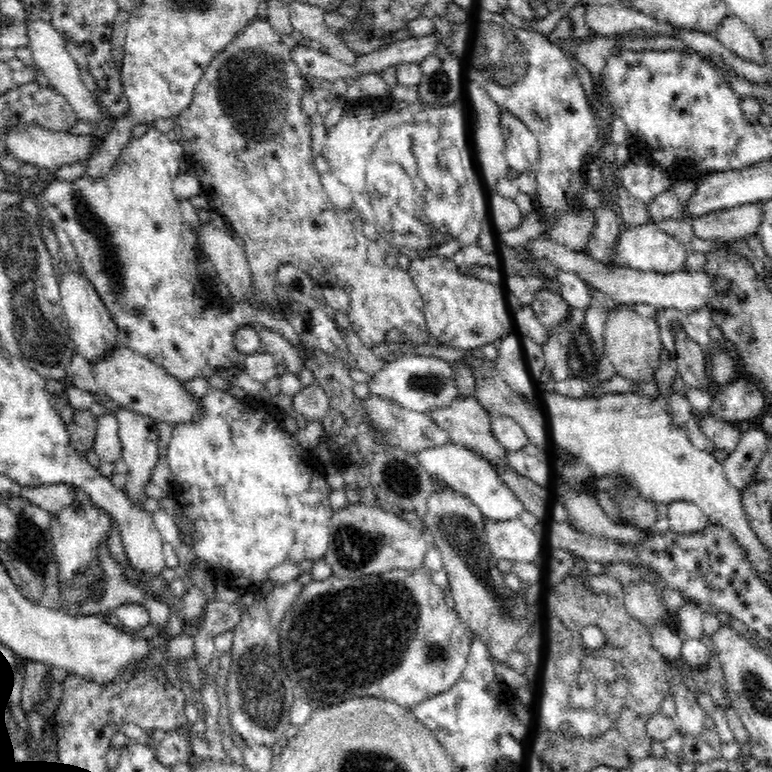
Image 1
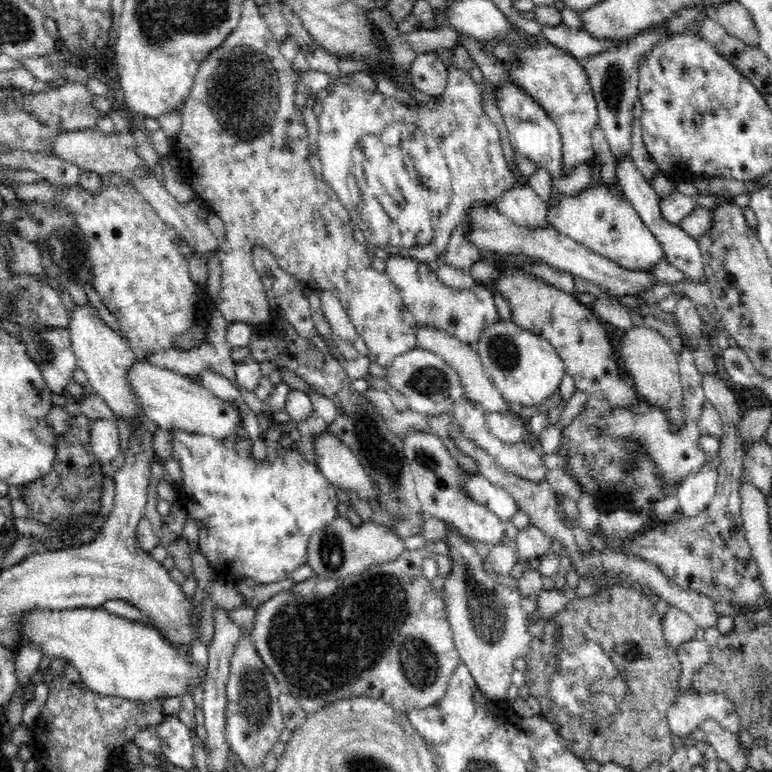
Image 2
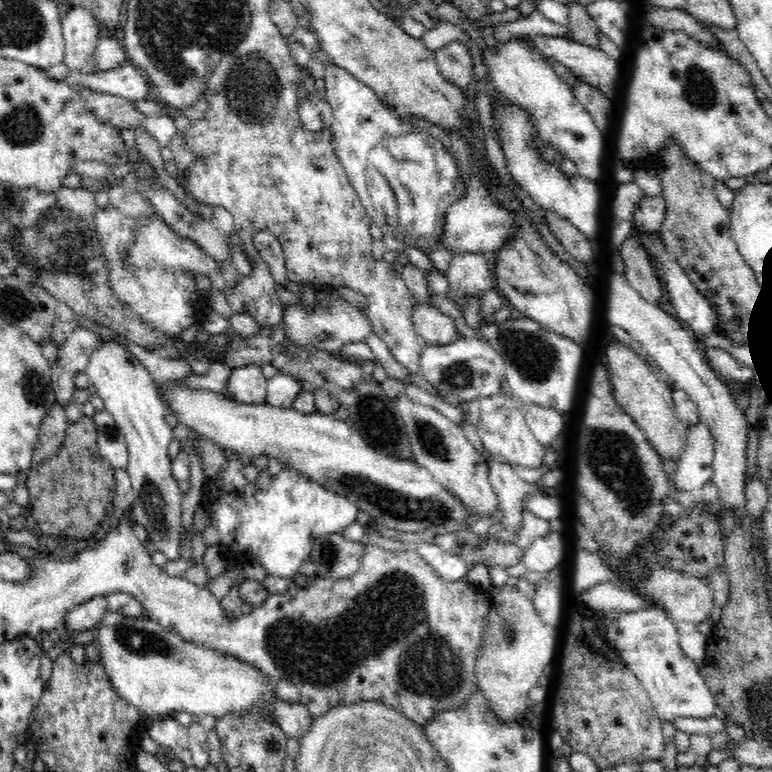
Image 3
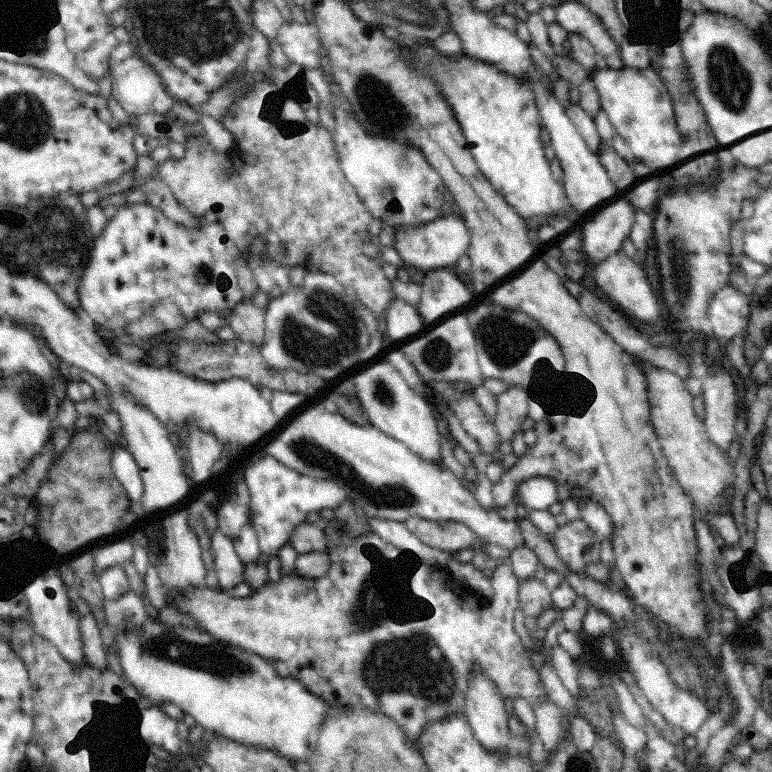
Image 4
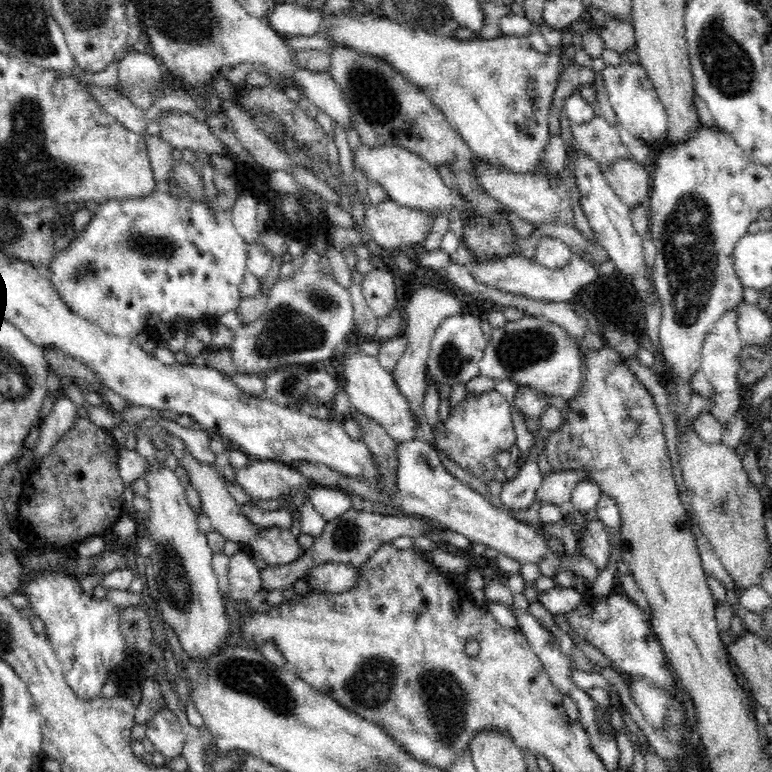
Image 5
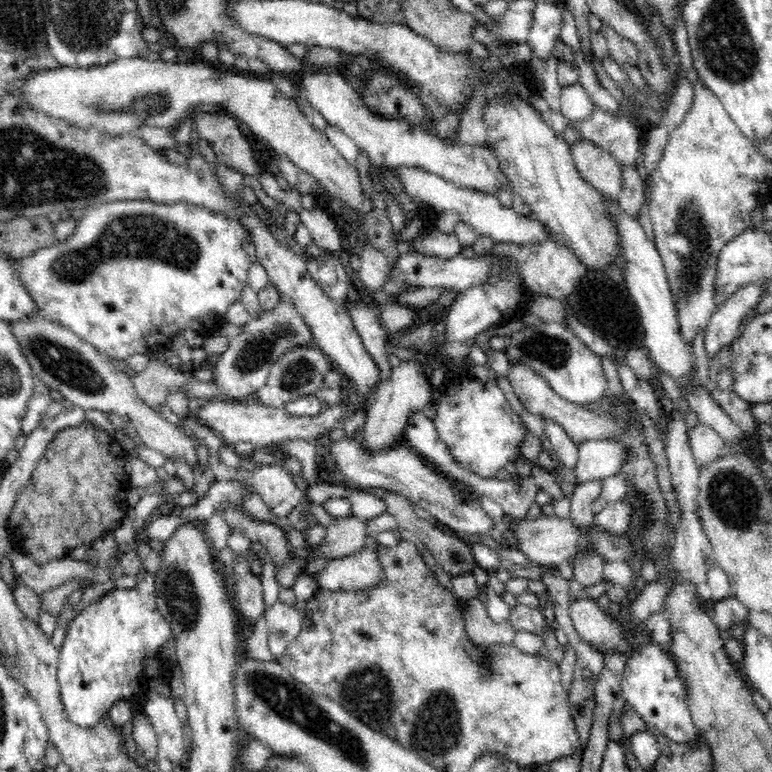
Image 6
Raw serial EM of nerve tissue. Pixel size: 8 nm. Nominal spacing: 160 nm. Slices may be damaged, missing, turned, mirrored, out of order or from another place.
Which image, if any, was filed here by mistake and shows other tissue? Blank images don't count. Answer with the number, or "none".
none

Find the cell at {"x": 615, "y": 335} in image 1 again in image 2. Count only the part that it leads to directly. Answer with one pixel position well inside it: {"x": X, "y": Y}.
{"x": 652, "y": 364}

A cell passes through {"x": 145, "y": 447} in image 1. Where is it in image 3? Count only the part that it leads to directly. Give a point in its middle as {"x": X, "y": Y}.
{"x": 393, "y": 634}

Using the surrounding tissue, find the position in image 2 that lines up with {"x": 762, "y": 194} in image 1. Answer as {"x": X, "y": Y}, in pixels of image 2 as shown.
{"x": 771, "y": 193}

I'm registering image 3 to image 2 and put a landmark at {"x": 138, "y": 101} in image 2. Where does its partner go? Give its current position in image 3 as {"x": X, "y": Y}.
{"x": 143, "y": 102}

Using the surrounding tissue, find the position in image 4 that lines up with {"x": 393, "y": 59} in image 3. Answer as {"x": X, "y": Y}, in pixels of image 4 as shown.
{"x": 384, "y": 65}

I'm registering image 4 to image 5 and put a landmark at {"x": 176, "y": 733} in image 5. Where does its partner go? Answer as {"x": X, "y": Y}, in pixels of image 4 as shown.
{"x": 173, "y": 728}

